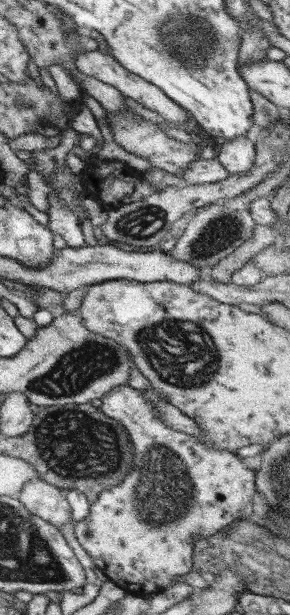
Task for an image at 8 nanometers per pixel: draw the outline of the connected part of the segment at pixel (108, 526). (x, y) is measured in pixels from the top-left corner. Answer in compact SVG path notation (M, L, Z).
M123 385L106 393L101 401L100 408L129 432L136 453L134 468L124 483L100 494L90 515L76 523L75 535L108 580L126 593L150 596L177 585L177 577L194 571L195 540L220 532L251 510L256 471L245 467L235 451L215 449L191 434L171 429L142 391Z

